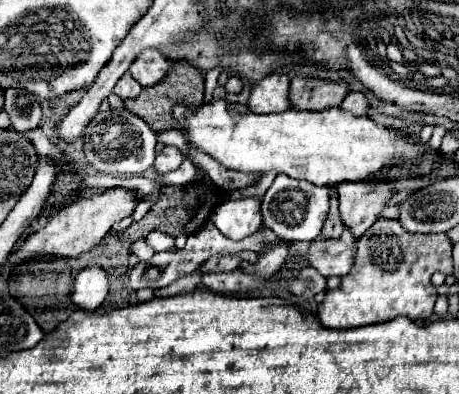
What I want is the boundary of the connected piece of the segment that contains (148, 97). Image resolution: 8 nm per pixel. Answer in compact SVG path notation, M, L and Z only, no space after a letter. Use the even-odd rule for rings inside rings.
M181 59L181 61L173 63L173 67L169 69L169 75L165 75L163 81L159 81L157 85L145 87L139 93L139 97L127 99L125 109L139 115L141 119L145 119L153 127L153 131L155 131L155 127L171 129L171 107L175 103L203 103L203 89L205 89L203 73L197 67L193 67L189 61Z

